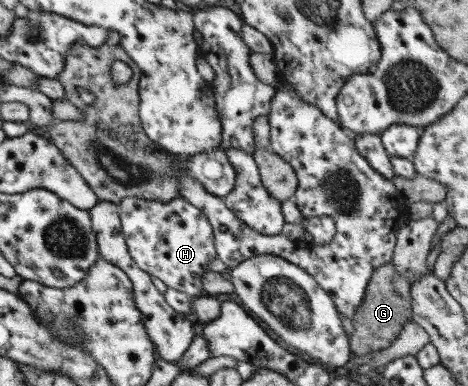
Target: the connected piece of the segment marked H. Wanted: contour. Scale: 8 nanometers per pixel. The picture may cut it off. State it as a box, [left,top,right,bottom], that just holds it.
[117,197,218,298]

